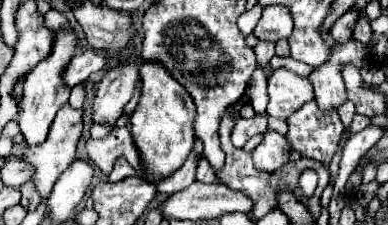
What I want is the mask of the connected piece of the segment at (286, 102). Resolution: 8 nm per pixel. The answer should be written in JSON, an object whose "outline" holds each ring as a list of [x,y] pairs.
{"outline":[[[285,68],[269,76],[269,116],[289,118],[309,100],[313,100],[313,86],[309,78],[303,78]]]}

